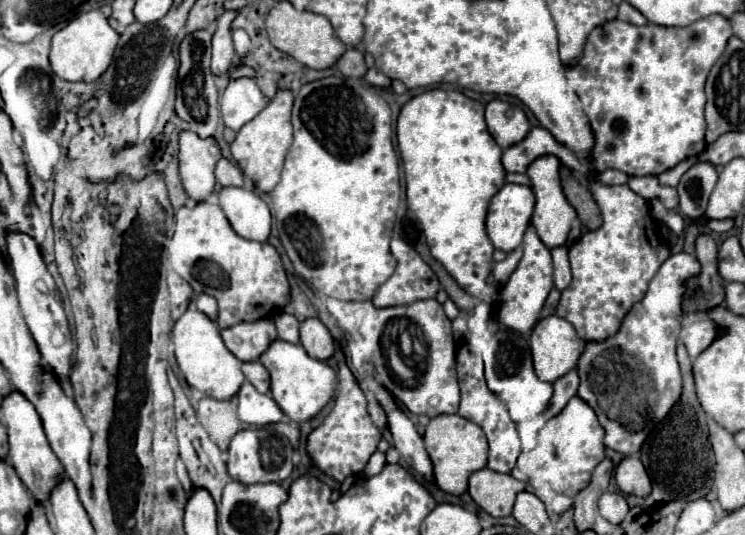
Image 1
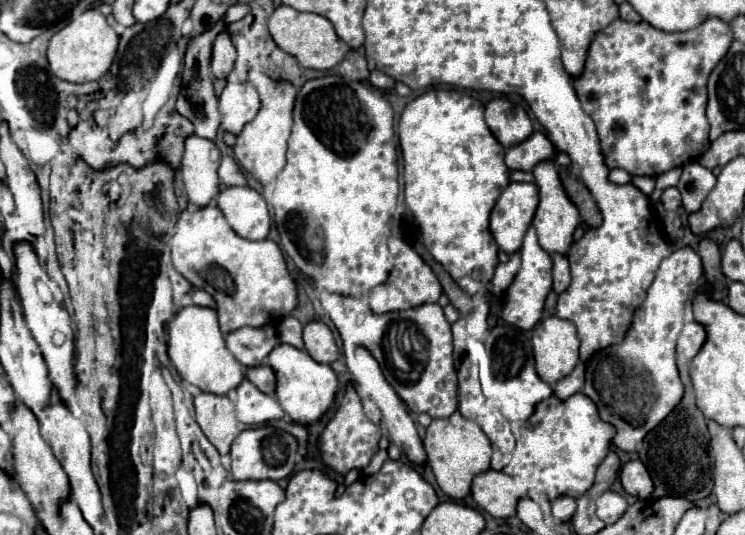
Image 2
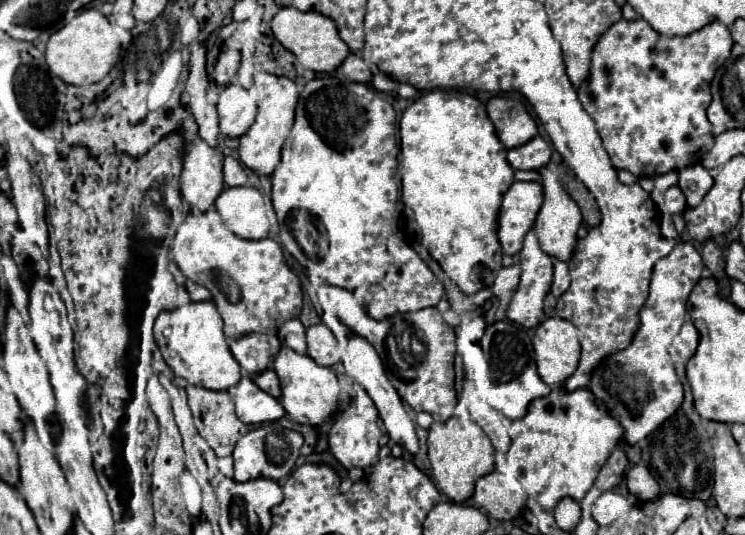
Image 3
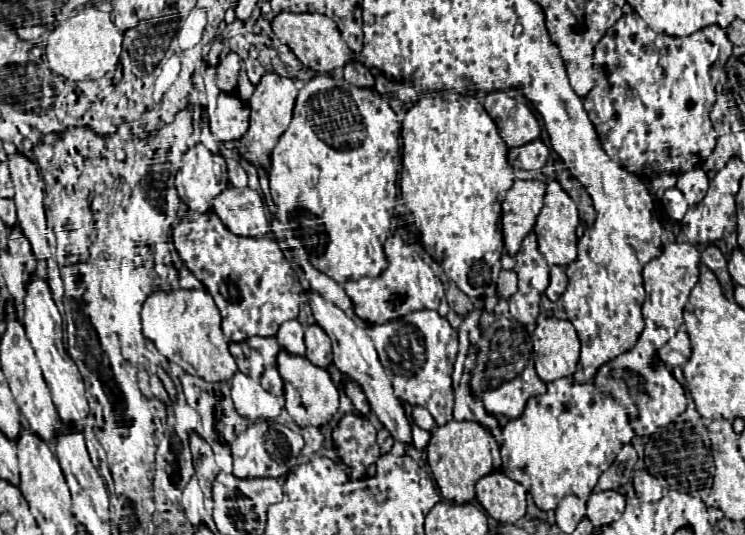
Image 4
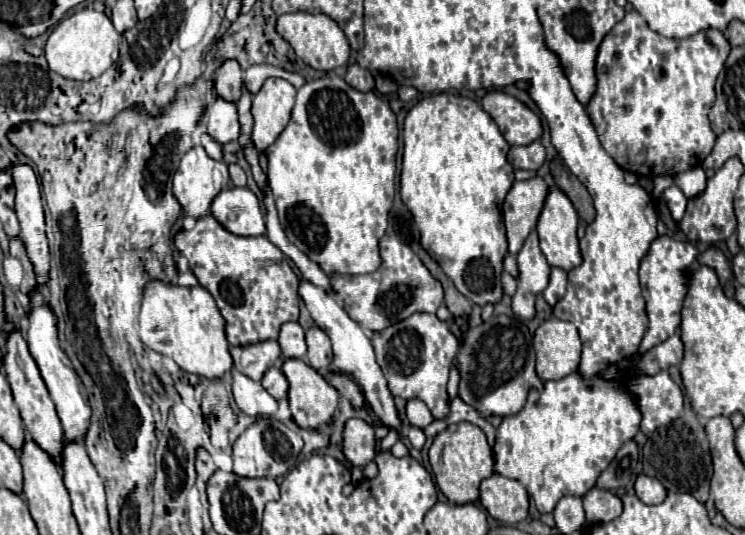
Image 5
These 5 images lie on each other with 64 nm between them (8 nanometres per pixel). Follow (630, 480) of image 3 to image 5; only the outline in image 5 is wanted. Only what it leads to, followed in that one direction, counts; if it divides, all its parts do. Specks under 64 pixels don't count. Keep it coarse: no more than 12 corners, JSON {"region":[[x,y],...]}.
{"region":[[640,474],[634,488],[644,504],[660,504],[666,488],[656,478]]}

